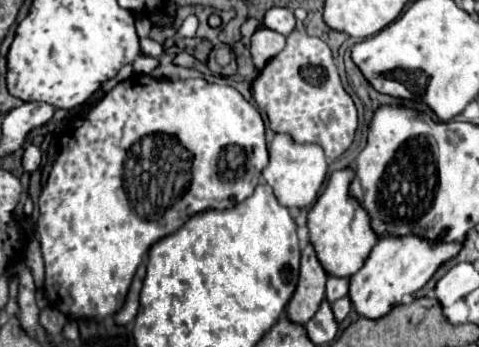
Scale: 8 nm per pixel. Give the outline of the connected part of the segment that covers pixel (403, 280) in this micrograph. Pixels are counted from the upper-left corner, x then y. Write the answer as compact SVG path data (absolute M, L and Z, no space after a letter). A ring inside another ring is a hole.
M405 235L405 237L383 237L377 241L377 245L367 255L363 267L351 275L349 279L349 299L353 309L367 317L367 319L379 319L387 311L391 311L393 305L401 303L403 297L413 295L417 289L421 289L433 273L439 269L439 265L459 253L461 241L455 243L431 243L417 235Z

